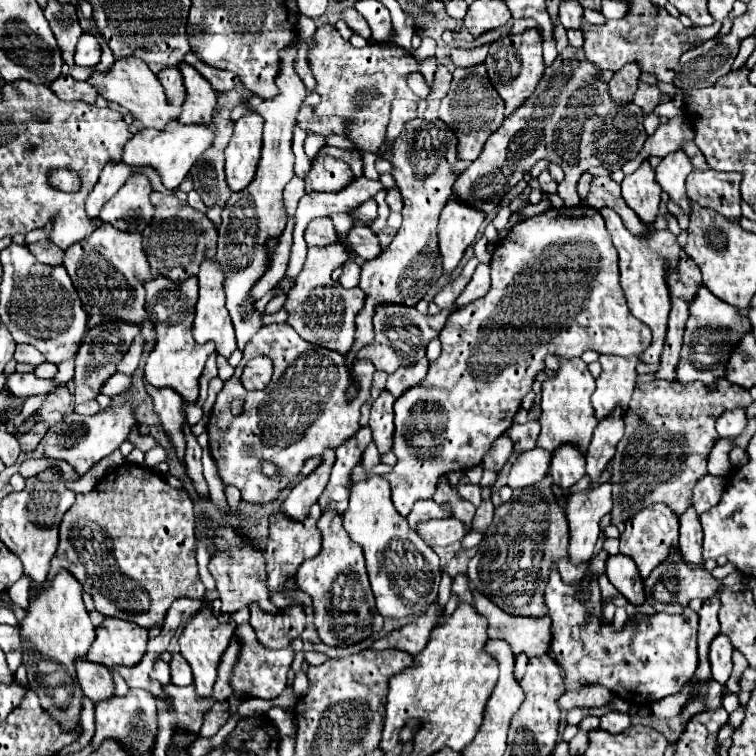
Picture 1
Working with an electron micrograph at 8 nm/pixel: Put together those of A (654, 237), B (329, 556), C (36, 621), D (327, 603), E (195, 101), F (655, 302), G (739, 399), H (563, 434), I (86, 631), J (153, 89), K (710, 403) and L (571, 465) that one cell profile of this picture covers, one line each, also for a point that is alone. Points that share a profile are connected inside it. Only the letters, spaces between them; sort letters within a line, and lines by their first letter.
A F
B D
C I
E
G K
H
J
L

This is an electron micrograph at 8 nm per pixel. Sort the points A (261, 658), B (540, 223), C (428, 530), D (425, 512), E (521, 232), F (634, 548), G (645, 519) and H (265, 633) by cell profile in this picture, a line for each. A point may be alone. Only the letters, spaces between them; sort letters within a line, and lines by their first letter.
A
B E
C
D
F G
H

